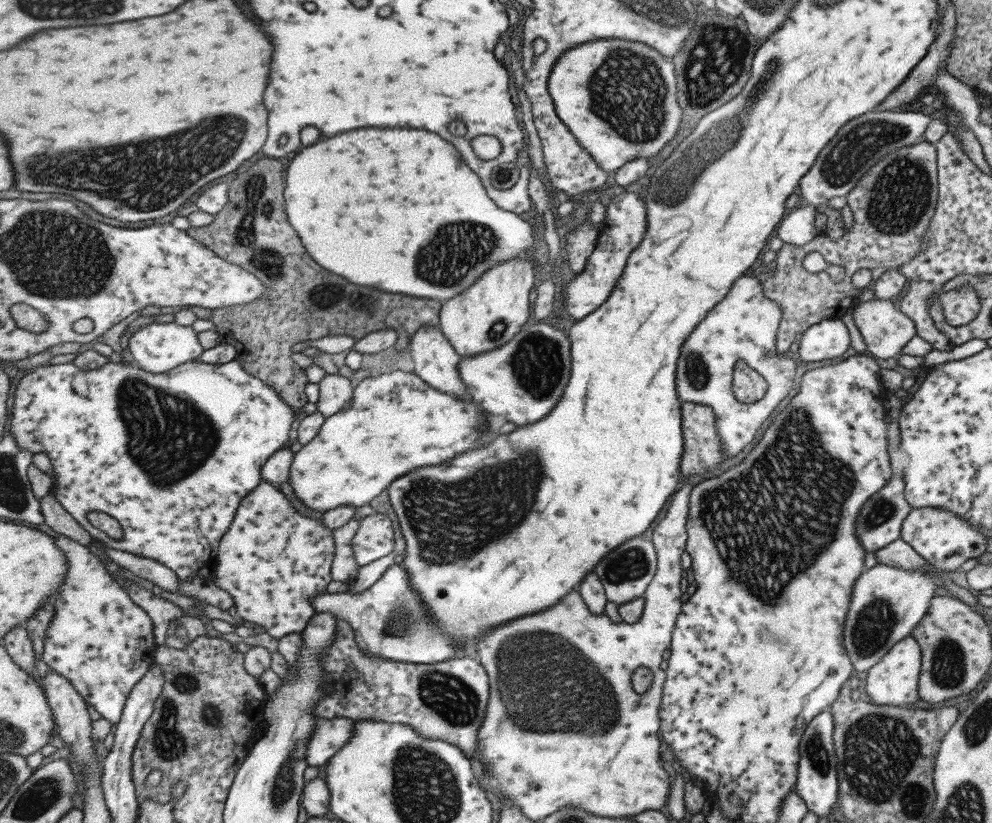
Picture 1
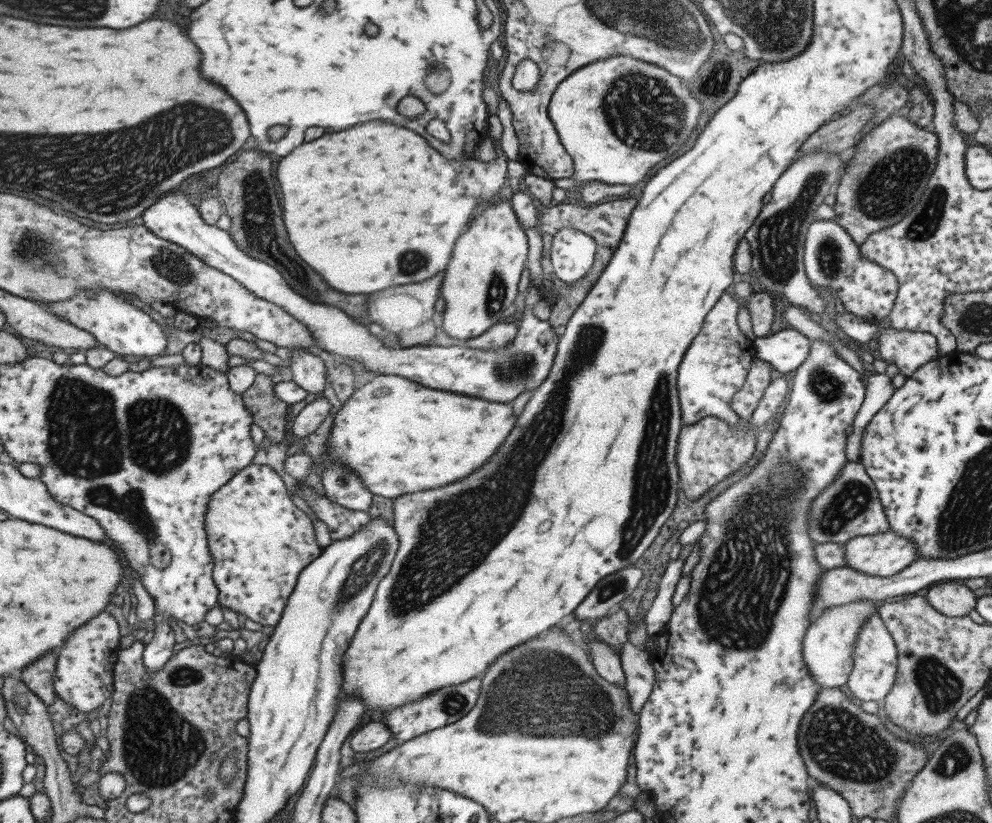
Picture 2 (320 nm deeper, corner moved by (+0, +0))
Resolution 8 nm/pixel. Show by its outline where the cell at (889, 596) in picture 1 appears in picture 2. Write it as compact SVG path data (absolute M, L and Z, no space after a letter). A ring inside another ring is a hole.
M856 600L841 606L824 608L824 611L814 617L803 635L802 661L812 681L820 688L838 688L845 684L851 672L851 651L855 644L856 634L859 632L865 619L873 613L875 600Z

